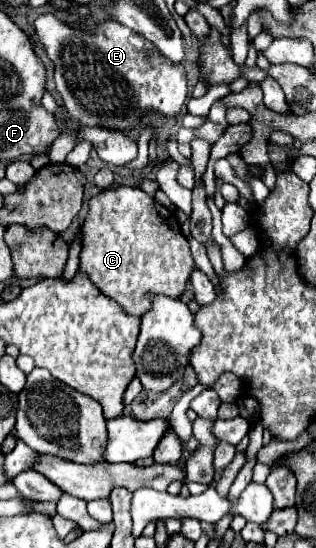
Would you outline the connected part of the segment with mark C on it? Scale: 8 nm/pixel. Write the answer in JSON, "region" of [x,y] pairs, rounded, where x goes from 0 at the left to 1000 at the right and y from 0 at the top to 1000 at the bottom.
{"region":[[[367,341],[335,345],[285,363],[285,385],[259,414],[259,462],[253,487],[278,498],[285,513],[348,546],[373,549],[386,564],[411,575],[449,575],[475,564],[462,535],[506,535],[563,546],[595,516],[601,495],[614,487],[595,436],[563,411],[557,389],[506,374],[481,356],[456,352],[443,341]]]}

